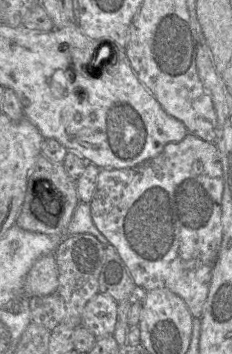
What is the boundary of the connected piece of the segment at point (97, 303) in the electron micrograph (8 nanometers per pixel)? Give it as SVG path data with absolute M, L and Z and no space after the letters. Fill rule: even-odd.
M97 293L84 307L82 326L97 338L112 335L118 322L118 302L108 295Z

